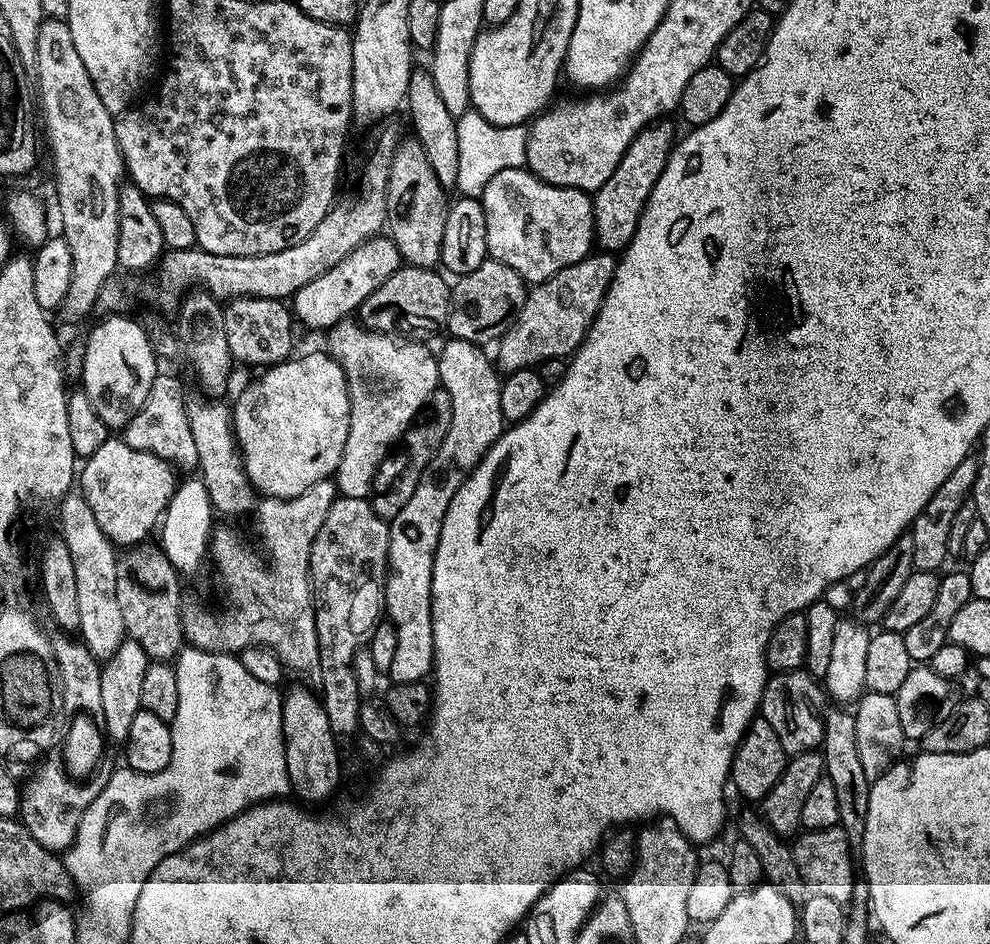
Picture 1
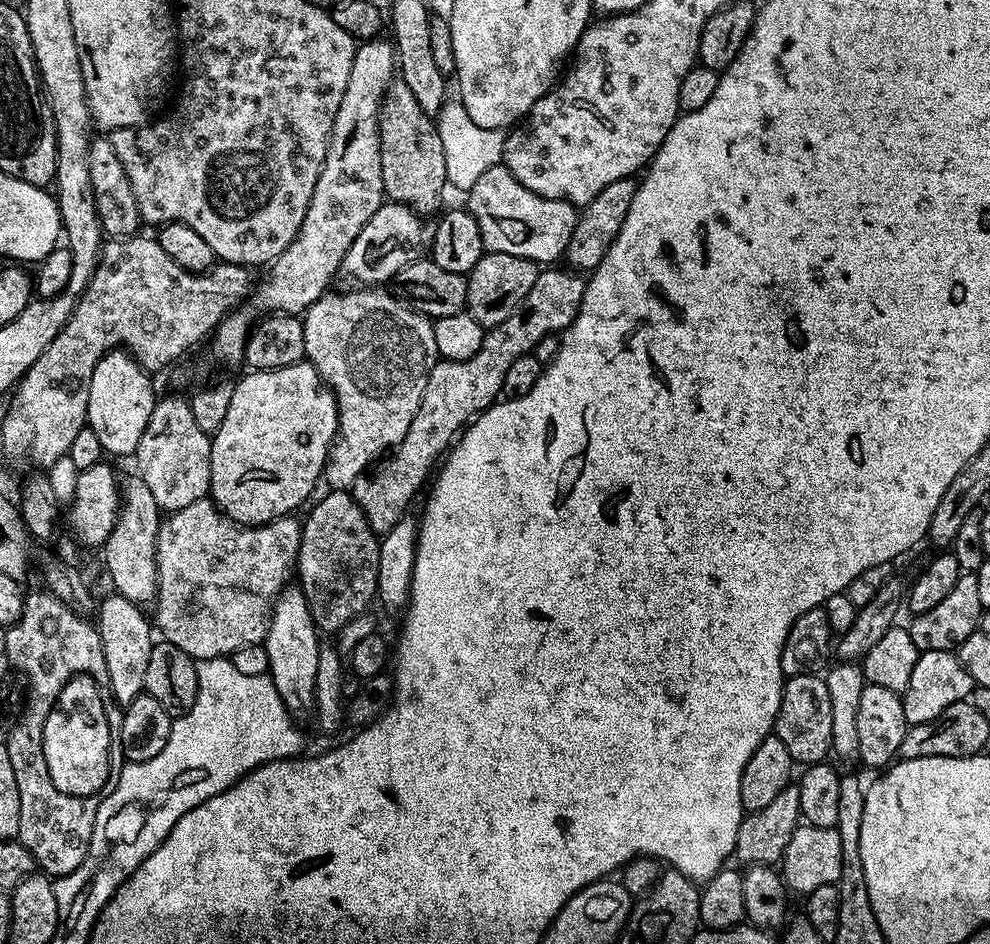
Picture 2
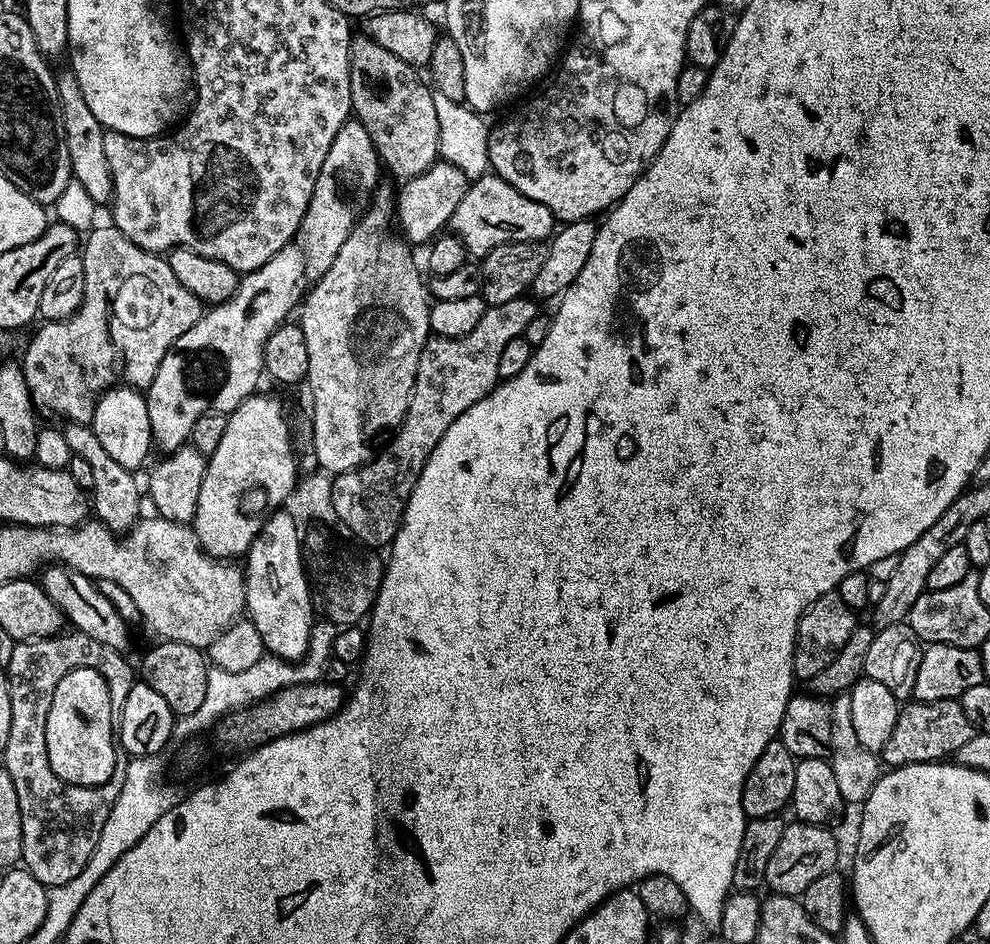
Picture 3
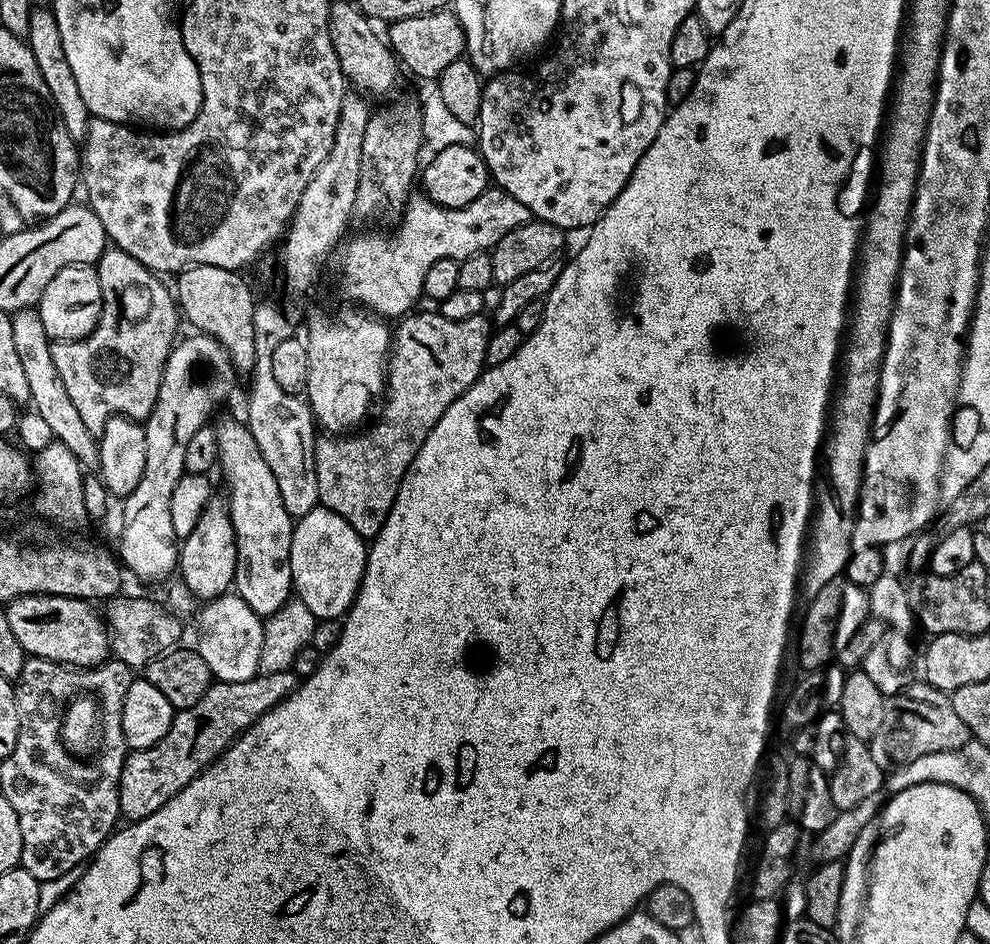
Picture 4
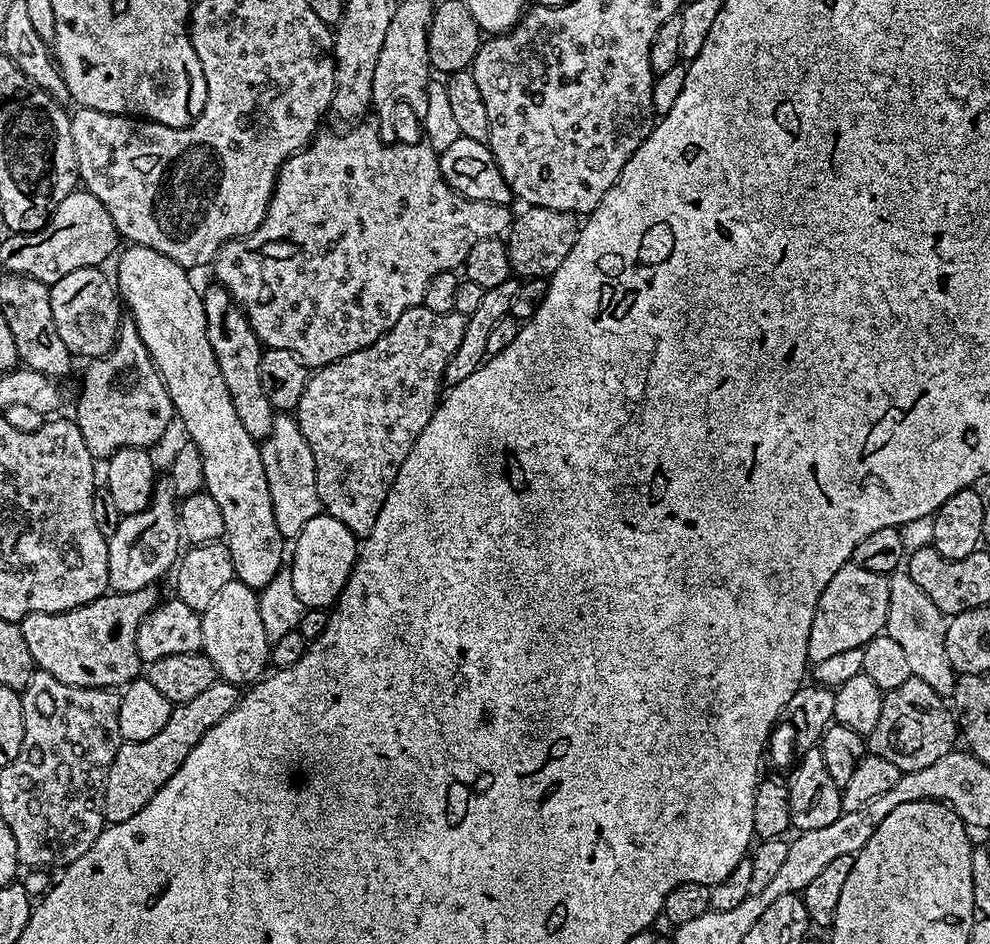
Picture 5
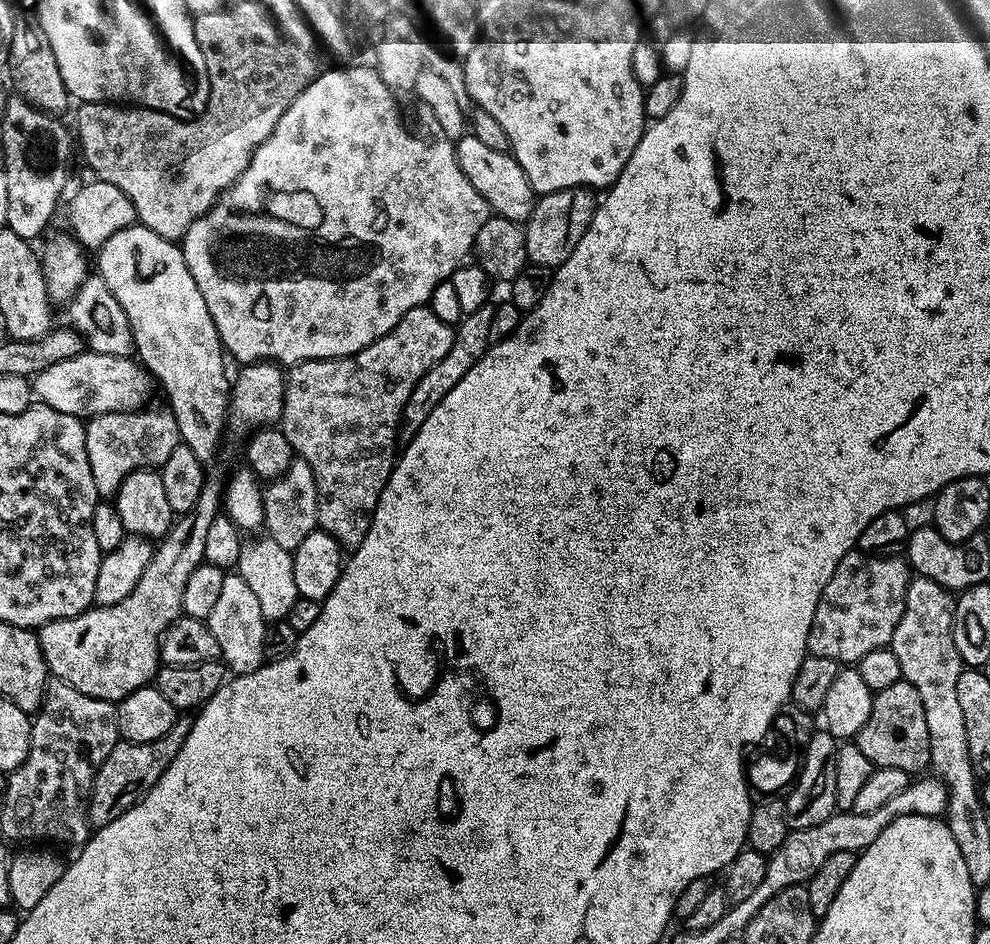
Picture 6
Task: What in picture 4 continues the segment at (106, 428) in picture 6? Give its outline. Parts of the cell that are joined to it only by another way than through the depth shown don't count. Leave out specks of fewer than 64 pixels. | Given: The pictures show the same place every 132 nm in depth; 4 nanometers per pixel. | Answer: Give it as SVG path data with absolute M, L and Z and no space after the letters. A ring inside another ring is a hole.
M109 246L104 249L94 267L102 286L102 314L98 318L98 326L94 326L92 333L81 340L55 341L52 353L54 366L58 366L58 374L62 374L62 383L70 398L74 398L74 406L78 406L82 422L86 422L86 430L100 437L110 418L128 416L131 420L143 422L154 410L154 402L158 402L164 364L177 339L176 323L181 323L182 316L178 311L173 289L169 285L167 288L160 281L163 279L151 268L138 262L138 258L126 254L120 248Z

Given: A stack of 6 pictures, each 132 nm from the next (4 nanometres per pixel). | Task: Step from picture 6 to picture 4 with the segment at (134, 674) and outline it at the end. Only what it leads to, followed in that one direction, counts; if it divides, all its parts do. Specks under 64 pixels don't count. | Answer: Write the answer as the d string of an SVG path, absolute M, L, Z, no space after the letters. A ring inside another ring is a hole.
M20 596L7 601L6 611L10 630L29 657L37 656L50 662L66 664L70 668L97 668L110 656L108 625L101 613L96 612L87 600L75 600L73 596Z

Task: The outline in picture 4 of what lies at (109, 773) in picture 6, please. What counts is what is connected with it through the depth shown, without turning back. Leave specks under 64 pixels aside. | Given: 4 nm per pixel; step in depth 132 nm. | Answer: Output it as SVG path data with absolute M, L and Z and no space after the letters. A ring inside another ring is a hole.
M292 670L287 672L261 671L246 682L226 682L225 680L213 682L206 690L206 694L202 694L202 698L194 702L194 706L179 709L173 715L170 730L166 730L166 734L157 744L149 748L129 751L125 755L120 775L121 817L125 821L135 822L147 816L154 816L160 808L166 806L170 798L179 796L185 791L188 785L195 781L196 775L210 767L243 732L248 730L250 725L258 722L258 718L262 718L262 714L266 714L276 704L281 704L287 696L292 695L296 691L297 683L298 677Z

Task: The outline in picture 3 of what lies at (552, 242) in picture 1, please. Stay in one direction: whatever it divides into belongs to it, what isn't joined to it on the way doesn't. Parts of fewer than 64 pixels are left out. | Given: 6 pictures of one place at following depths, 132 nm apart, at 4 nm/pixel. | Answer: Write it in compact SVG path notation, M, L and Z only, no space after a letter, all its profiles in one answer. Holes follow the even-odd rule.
M495 174L475 177L469 183L462 202L458 202L458 210L454 210L450 228L455 235L464 241L469 257L483 258L503 244L530 242L538 244L547 241L553 235L558 221L542 202L534 202L534 198L526 198L510 182Z

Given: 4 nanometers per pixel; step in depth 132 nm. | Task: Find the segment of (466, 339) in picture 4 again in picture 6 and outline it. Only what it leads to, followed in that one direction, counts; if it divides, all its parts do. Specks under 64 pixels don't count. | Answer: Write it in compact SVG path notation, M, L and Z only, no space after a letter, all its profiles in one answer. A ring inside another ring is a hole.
M421 306L406 313L398 322L398 326L394 326L394 330L390 330L382 338L370 342L370 346L366 346L366 350L358 350L354 354L339 356L333 360L303 360L301 364L295 365L287 373L284 381L284 405L282 406L278 427L281 432L286 434L286 442L290 442L293 453L299 459L305 460L310 466L310 470L314 472L314 482L318 490L319 531L332 536L341 549L354 549L366 538L366 534L372 525L372 515L378 506L378 498L386 486L388 475L392 472L394 461L398 456L398 429L400 427L400 415L406 406L406 398L410 398L410 390L414 390L418 378L422 378L422 374L426 374L426 370L430 370L430 366L434 366L434 362L438 362L438 358L443 358L446 355L446 350L450 350L453 335L453 325L442 322L442 318L437 318L432 313L431 308Z

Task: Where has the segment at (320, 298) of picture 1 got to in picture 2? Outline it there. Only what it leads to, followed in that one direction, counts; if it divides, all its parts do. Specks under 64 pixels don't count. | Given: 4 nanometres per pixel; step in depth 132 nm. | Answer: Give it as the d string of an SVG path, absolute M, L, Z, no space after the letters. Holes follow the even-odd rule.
M386 202L376 211L374 218L362 226L362 234L358 234L350 250L346 250L343 275L356 280L352 282L360 286L387 285L387 280L388 283L395 281L397 274L410 266L410 262L418 262L429 255L435 233L435 223L429 222L420 213L404 204Z

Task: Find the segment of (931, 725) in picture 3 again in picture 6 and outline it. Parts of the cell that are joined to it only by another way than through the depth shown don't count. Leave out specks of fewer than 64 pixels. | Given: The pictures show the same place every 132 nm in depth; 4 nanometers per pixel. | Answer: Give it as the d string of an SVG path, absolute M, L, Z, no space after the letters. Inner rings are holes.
M902 678L894 682L894 686L886 686L886 690L875 693L870 718L866 718L866 726L862 726L854 742L875 767L923 773L930 765L930 730L926 728L926 710L922 710L918 690Z

